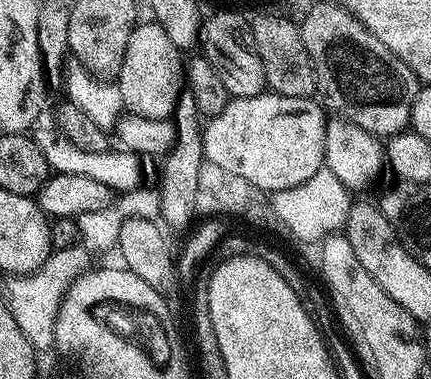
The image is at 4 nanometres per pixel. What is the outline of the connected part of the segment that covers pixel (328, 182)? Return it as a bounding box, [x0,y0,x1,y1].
[271,166,354,243]

